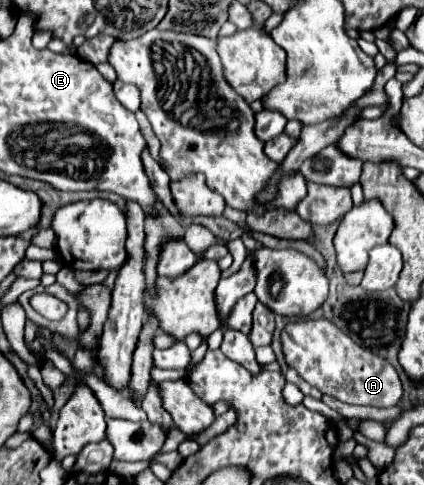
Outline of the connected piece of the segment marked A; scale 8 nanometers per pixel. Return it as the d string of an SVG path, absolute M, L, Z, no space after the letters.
M306 318L288 322L282 330L282 352L286 364L298 372L302 380L346 404L362 404L376 408L392 408L402 398L402 382L398 372L384 358L366 352L350 340L328 318Z

